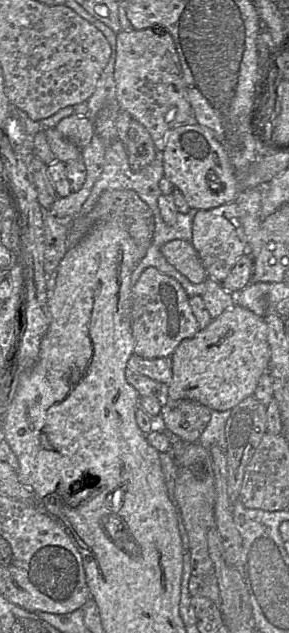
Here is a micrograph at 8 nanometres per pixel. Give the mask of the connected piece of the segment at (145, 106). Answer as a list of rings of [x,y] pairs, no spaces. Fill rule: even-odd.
[[[120,30],[116,34],[113,75],[119,108],[146,128],[158,153],[162,152],[164,136],[168,131],[187,123],[195,123],[174,41],[166,30]]]

